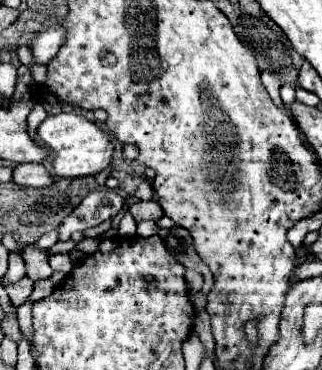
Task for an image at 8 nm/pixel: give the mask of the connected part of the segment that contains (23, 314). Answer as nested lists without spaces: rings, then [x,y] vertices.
[[[27,298],[19,308],[17,308],[17,318],[19,318],[19,326],[21,326],[21,332],[29,338],[31,342],[31,300]]]

